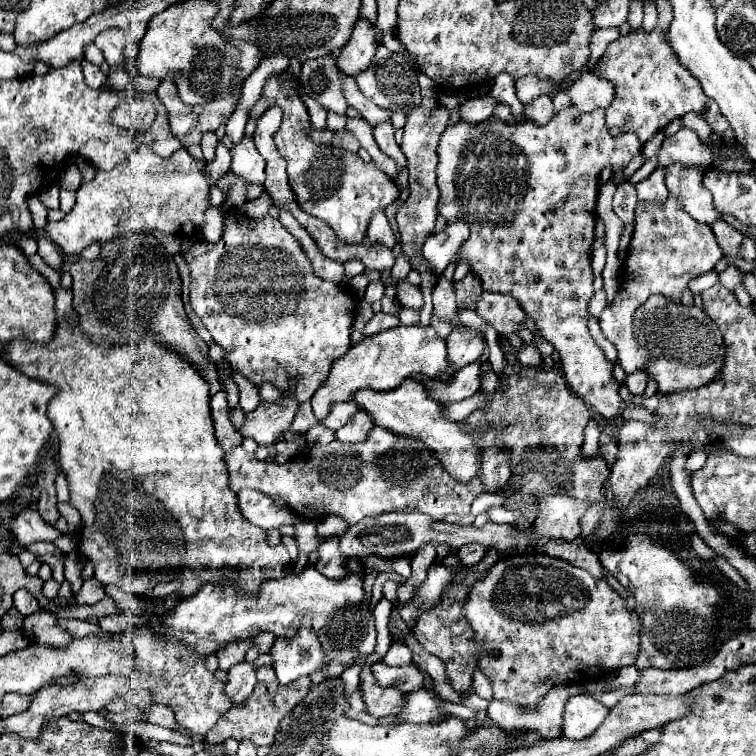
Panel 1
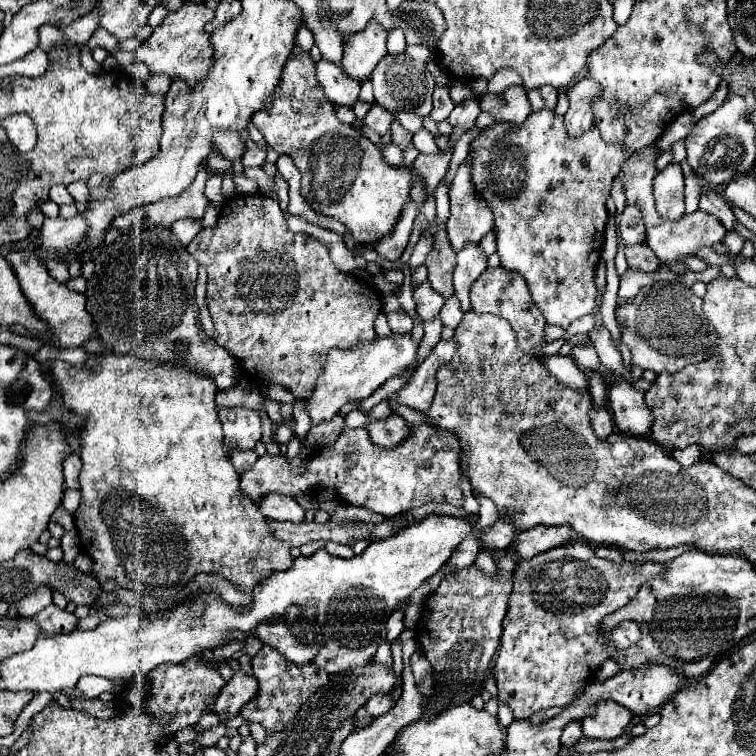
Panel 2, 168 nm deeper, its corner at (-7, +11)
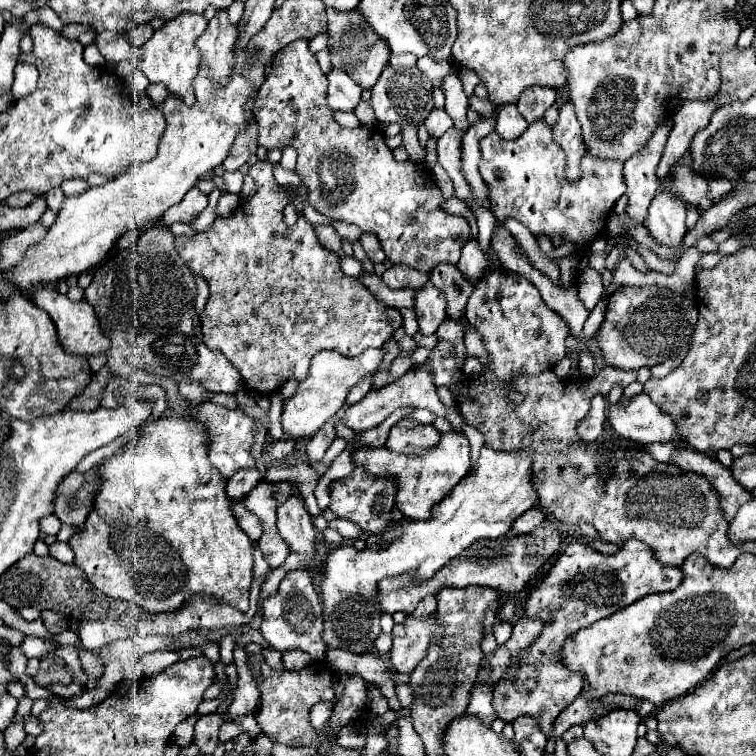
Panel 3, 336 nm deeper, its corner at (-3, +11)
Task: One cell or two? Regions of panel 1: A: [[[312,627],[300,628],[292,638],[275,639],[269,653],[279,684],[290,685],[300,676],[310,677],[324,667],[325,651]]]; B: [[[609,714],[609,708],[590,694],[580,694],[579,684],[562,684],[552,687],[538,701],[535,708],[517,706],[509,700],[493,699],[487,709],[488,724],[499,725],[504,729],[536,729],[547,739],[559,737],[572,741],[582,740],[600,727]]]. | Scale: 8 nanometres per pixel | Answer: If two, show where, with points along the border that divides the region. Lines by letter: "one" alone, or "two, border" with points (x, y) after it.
A: one
B: two, border (579, 693), (572, 695), (565, 702), (560, 723), (561, 736)

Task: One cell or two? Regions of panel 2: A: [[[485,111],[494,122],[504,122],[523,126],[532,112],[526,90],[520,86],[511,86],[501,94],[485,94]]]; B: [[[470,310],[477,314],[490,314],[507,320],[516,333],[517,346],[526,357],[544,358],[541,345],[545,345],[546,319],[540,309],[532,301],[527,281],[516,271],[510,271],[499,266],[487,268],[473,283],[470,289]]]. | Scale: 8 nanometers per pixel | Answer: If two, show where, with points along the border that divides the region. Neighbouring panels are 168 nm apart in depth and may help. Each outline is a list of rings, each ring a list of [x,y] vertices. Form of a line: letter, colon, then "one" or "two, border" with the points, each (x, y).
A: one
B: one

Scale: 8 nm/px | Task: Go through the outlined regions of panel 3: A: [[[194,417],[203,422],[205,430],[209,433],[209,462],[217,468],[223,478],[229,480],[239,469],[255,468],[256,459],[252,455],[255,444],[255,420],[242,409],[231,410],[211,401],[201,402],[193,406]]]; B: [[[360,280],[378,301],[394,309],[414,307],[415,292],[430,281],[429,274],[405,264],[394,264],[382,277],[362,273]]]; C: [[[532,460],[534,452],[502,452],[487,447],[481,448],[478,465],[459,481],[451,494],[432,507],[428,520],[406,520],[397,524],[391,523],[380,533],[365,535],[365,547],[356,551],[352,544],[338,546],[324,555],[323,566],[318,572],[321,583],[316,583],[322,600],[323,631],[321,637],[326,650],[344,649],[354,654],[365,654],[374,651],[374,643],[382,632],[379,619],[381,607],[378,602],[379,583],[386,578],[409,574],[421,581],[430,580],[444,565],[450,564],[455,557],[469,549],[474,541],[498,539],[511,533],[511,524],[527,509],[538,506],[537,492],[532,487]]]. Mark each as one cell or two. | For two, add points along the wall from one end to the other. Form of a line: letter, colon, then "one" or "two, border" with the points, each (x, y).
A: one
B: two, border (382, 277), (381, 279), (389, 287), (395, 289), (410, 288), (414, 292)
C: one

